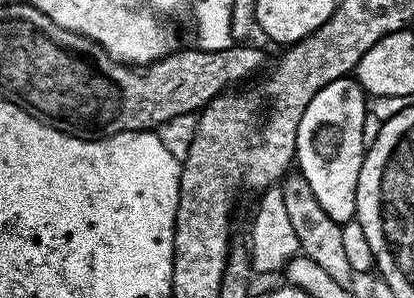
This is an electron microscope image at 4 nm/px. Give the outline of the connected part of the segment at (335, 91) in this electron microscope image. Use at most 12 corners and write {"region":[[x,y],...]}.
{"region":[[339,77],[310,99],[295,160],[322,211],[356,215],[370,120]]}

